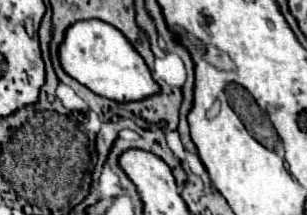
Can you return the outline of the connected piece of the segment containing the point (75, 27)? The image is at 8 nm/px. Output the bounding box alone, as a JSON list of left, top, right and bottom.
[59,20,159,102]

